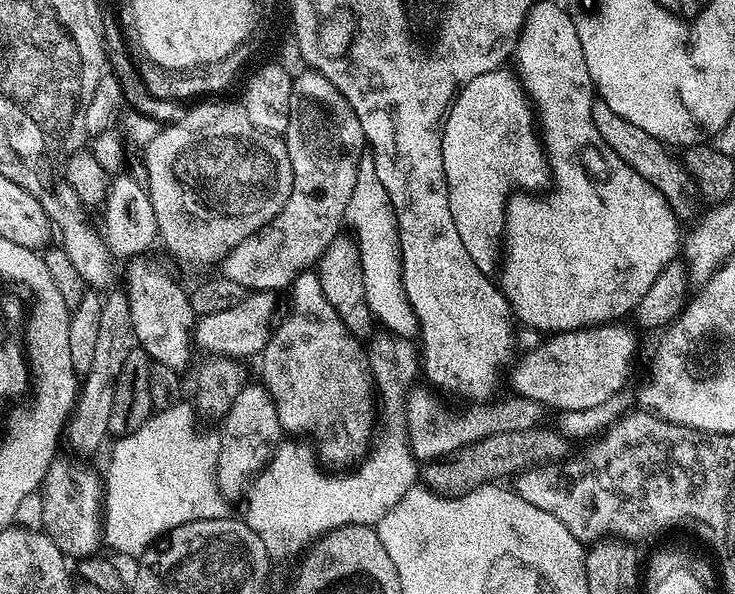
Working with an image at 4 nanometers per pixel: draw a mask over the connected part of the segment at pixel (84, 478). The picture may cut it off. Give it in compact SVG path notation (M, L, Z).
M53 459L44 475L44 505L40 508L40 520L44 524L41 525L65 556L91 556L102 544L102 480L92 472L74 470L60 459Z

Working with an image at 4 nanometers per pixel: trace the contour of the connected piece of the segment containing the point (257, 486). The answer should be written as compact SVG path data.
M391 334L380 335L384 336L377 335L371 341L372 346L370 344L368 348L369 368L373 376L378 411L376 418L378 429L371 439L368 453L357 465L358 470L340 476L326 474L308 445L284 440L277 445L271 459L247 487L244 521L258 534L271 561L284 560L296 554L298 556L316 539L342 525L376 525L401 501L408 489L415 487L417 483L420 468L410 446L407 410L410 405L408 399L410 384L420 370L418 350L409 340Z

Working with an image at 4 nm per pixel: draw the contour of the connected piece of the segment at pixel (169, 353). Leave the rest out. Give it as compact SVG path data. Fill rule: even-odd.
M150 256L133 257L127 264L126 295L137 343L150 344L150 354L155 361L175 368L182 367L190 356L189 350L192 350L189 338L195 329L196 321L187 289L184 290L177 280L168 274L164 267L150 259Z

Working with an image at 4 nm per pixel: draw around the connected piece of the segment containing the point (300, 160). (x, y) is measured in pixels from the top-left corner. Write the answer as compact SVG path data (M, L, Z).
M303 70L304 72L296 72L292 81L292 93L290 94L290 122L286 126L286 130L282 133L282 139L286 150L290 154L290 166L292 167L292 189L290 190L290 198L286 198L286 202L282 206L282 210L278 210L278 214L271 222L260 229L256 235L246 238L234 248L232 253L222 262L222 275L230 278L234 282L238 282L238 286L242 286L246 290L253 292L274 292L279 293L280 288L287 289L292 283L297 273L307 271L312 265L319 261L324 255L324 251L330 247L341 235L340 227L343 229L346 224L348 215L348 203L350 202L350 194L354 194L354 186L356 185L356 163L360 160L362 153L366 148L366 141L362 134L362 126L358 122L358 118L354 114L354 110L350 106L350 102L346 102L346 98L331 84L330 81L320 72L311 70Z

